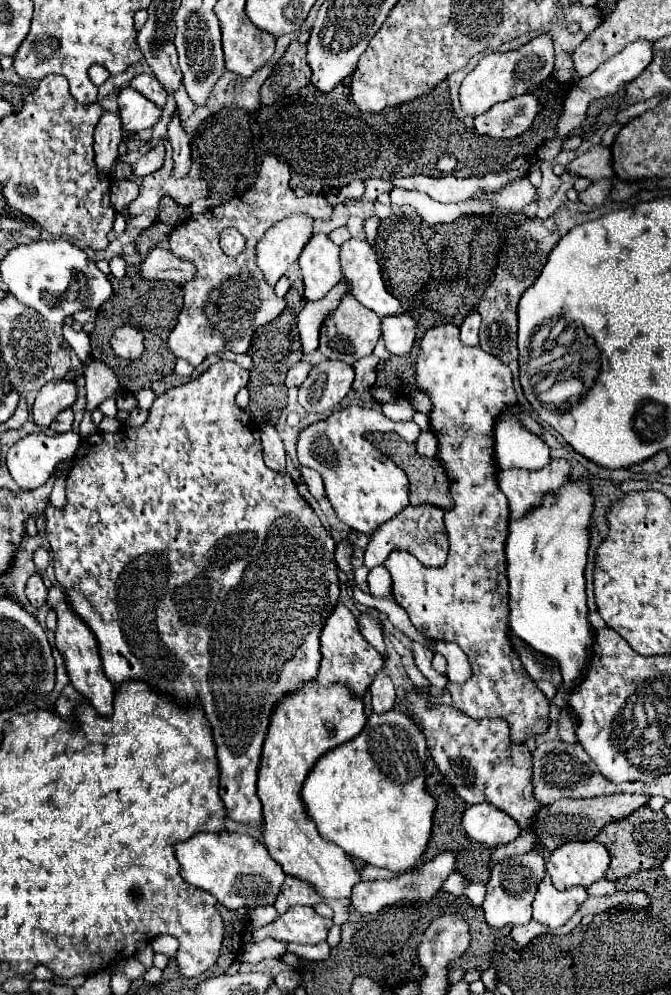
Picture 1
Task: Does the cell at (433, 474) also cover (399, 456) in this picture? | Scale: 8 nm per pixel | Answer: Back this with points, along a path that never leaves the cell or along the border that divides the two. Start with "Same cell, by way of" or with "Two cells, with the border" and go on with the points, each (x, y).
Same cell, by way of (414, 470)

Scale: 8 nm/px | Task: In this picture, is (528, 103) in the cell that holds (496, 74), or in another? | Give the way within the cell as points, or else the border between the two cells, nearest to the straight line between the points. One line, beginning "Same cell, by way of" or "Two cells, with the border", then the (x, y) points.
Two cells, with the border (475, 118), (484, 114), (499, 102), (506, 102), (511, 98), (515, 98), (515, 96), (530, 93)

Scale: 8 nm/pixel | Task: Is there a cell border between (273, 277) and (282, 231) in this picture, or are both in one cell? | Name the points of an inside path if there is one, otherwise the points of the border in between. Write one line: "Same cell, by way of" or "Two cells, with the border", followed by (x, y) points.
Same cell, by way of (271, 254)

